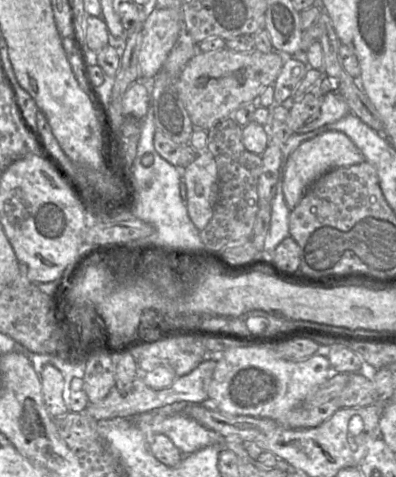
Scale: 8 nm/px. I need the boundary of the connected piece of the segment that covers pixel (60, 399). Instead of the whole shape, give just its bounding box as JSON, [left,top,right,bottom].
[40,363,68,419]

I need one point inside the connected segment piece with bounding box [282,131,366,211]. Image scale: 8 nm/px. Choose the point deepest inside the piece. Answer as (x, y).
(311, 159)

